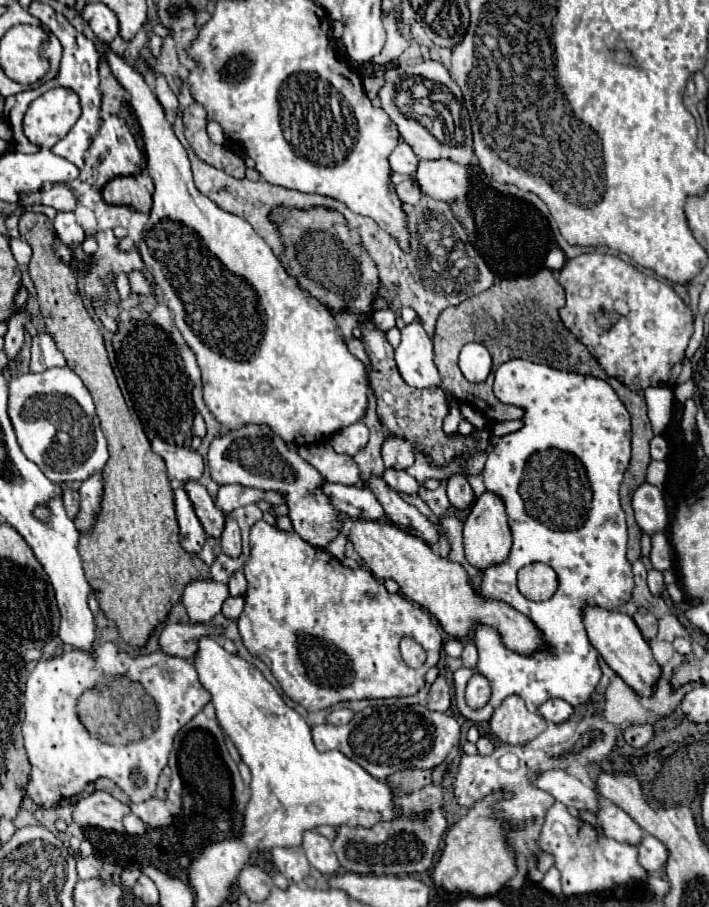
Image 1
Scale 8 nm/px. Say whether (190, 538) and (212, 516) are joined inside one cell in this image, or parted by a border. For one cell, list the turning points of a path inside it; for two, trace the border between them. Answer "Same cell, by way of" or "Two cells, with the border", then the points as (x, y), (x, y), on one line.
Two cells, with the border (183, 484), (208, 537)

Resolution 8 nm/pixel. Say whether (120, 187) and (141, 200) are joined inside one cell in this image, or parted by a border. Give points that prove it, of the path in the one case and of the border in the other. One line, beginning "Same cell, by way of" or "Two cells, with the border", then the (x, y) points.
Same cell, by way of (134, 187)

